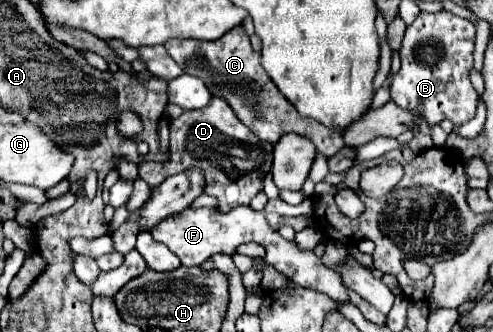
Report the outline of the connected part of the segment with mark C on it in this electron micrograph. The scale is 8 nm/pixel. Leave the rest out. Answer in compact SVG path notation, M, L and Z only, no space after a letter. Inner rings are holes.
M235 26L225 36L213 42L203 40L167 40L165 42L167 54L183 68L185 74L197 76L203 82L207 82L207 88L213 96L225 98L225 102L231 106L235 116L261 140L265 142L279 142L283 134L299 134L309 138L317 152L325 156L333 156L343 148L343 134L339 130L331 130L321 126L315 120L299 116L299 112L287 102L287 98L277 90L273 80L267 76L265 68L261 66L261 54L251 48L249 36L245 34L243 26ZM247 98L253 98L253 102L247 102Z

